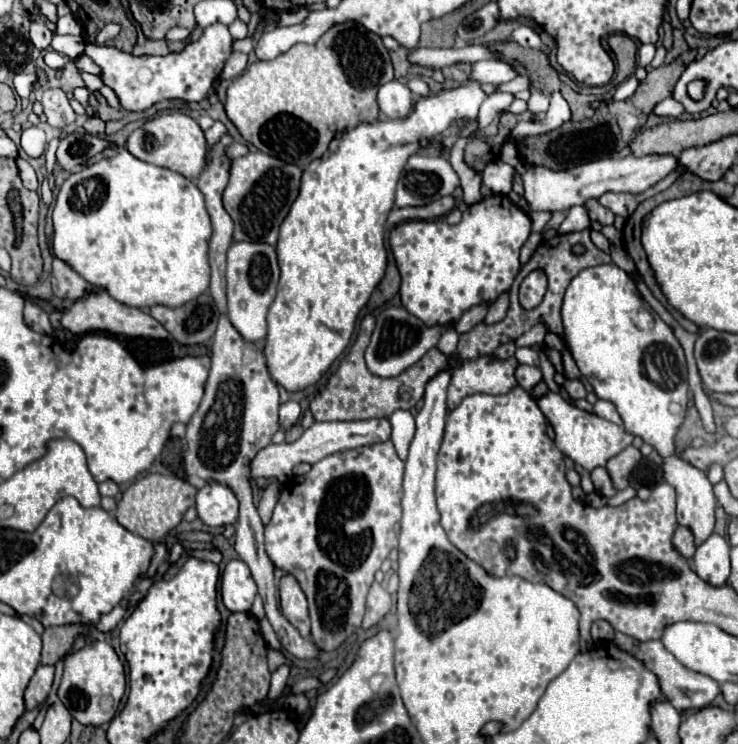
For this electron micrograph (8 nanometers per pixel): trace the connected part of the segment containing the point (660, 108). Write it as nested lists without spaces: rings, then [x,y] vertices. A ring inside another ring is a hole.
[[[668,97],[654,107],[654,113],[664,115],[664,117],[680,117],[684,113],[684,107],[674,97]]]

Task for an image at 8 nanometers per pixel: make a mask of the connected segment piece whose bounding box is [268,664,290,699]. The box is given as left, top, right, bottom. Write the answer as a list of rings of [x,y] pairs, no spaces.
[[[285,664],[282,665],[282,667],[278,667],[278,669],[272,673],[272,685],[270,685],[270,693],[268,693],[270,699],[280,697],[280,693],[282,693],[284,687],[286,687],[286,679],[289,678],[289,675],[290,667]]]

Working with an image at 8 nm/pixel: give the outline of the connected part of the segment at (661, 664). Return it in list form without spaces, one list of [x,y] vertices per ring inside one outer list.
[[[616,633],[614,643],[616,643],[622,651],[626,651],[626,653],[634,655],[636,659],[640,659],[640,661],[646,665],[646,669],[650,669],[650,671],[658,677],[658,685],[660,685],[664,697],[666,697],[678,711],[684,711],[684,709],[702,709],[704,705],[710,705],[710,703],[714,701],[714,697],[720,693],[720,685],[718,685],[714,679],[710,679],[710,677],[706,677],[706,675],[700,675],[700,673],[696,673],[696,671],[686,669],[672,653],[668,653],[668,651],[664,649],[662,641],[644,641],[644,643],[642,643],[642,641],[638,641],[638,639],[630,637],[630,635]]]

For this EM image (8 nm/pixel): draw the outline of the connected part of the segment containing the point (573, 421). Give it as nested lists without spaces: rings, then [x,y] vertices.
[[[548,391],[542,397],[536,397],[538,407],[542,409],[542,413],[546,415],[546,419],[550,421],[550,425],[554,427],[556,433],[556,447],[568,455],[574,463],[578,463],[580,467],[584,467],[586,471],[594,471],[596,467],[606,467],[606,463],[618,455],[622,449],[626,449],[628,445],[632,445],[634,435],[626,433],[624,427],[614,425],[594,413],[586,413],[578,407],[574,407],[572,403],[568,403],[566,399],[562,399],[558,393]]]

